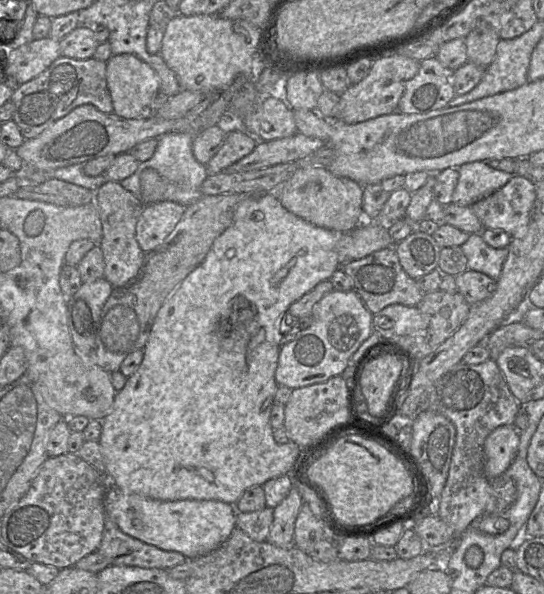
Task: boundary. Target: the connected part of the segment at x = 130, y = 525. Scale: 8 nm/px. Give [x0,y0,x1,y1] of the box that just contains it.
[105,483,236,558]

